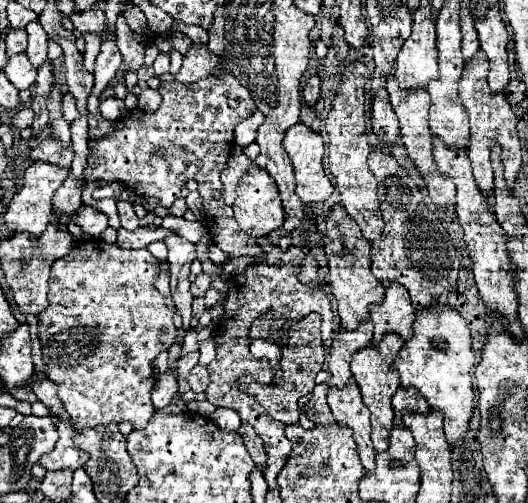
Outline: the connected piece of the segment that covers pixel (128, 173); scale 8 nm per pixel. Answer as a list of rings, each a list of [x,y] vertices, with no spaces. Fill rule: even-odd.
[[[219,57],[219,67],[221,73],[209,75],[197,83],[161,83],[159,93],[163,101],[159,109],[151,115],[141,109],[133,109],[125,117],[121,117],[113,135],[96,141],[93,151],[89,153],[87,169],[81,181],[83,187],[87,187],[89,183],[99,183],[99,187],[105,187],[117,181],[133,189],[137,196],[155,197],[163,207],[170,208],[180,197],[182,186],[189,179],[197,179],[205,209],[205,227],[211,233],[213,243],[227,257],[247,255],[257,259],[263,255],[261,247],[237,225],[233,215],[239,181],[227,187],[227,193],[221,183],[221,171],[223,173],[225,163],[233,151],[233,129],[237,123],[251,117],[257,107],[249,91],[241,87],[241,83],[233,77],[233,73],[229,73],[229,69],[225,69],[223,57]],[[155,149],[161,149],[163,155],[153,155]]]

